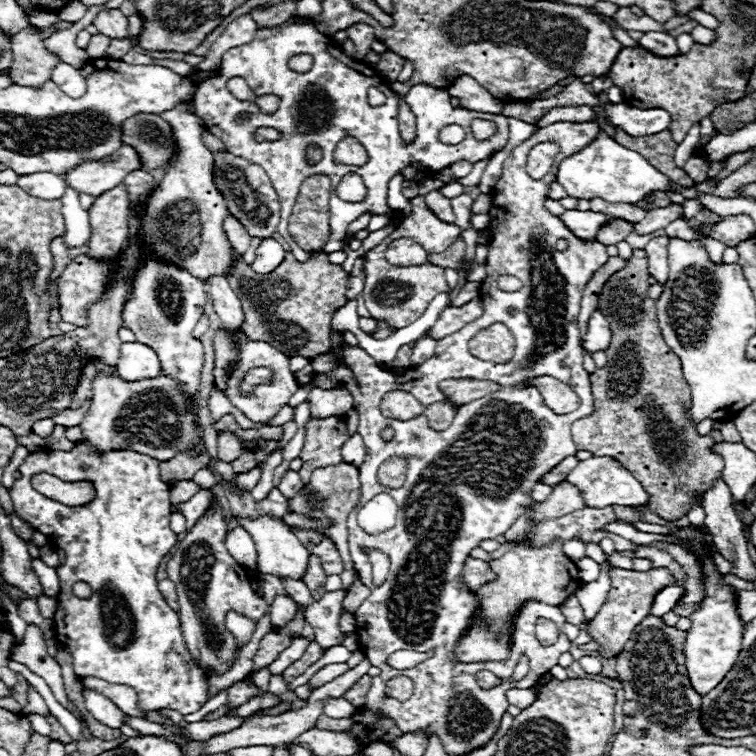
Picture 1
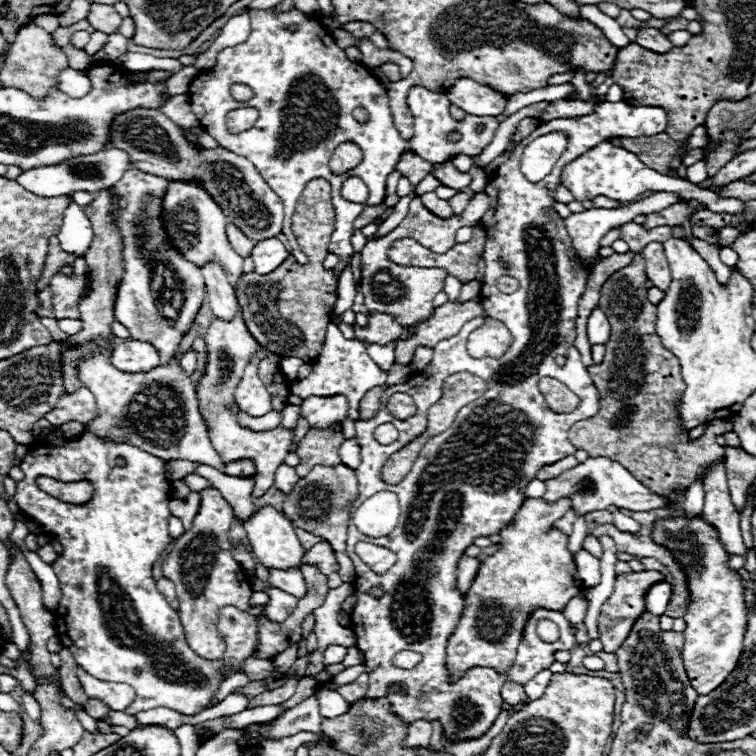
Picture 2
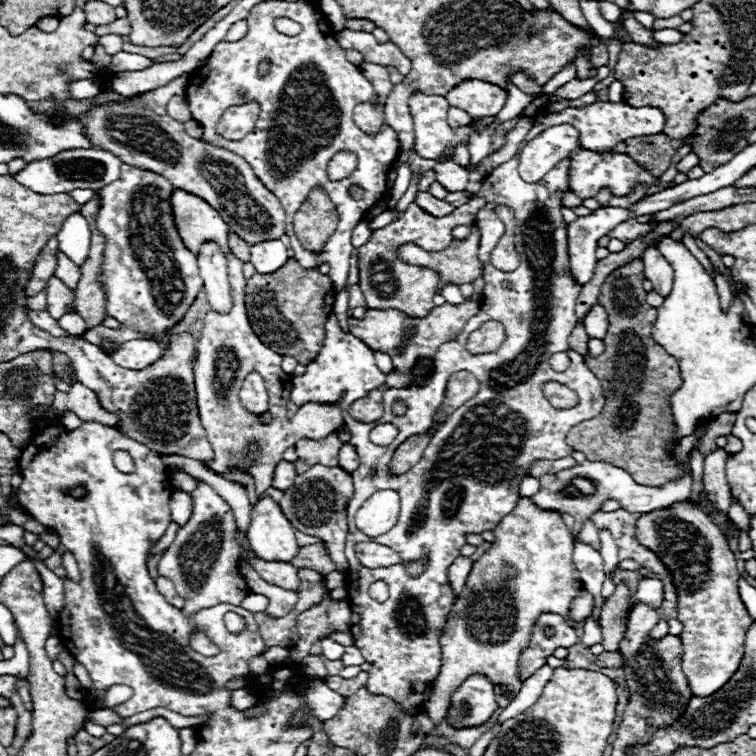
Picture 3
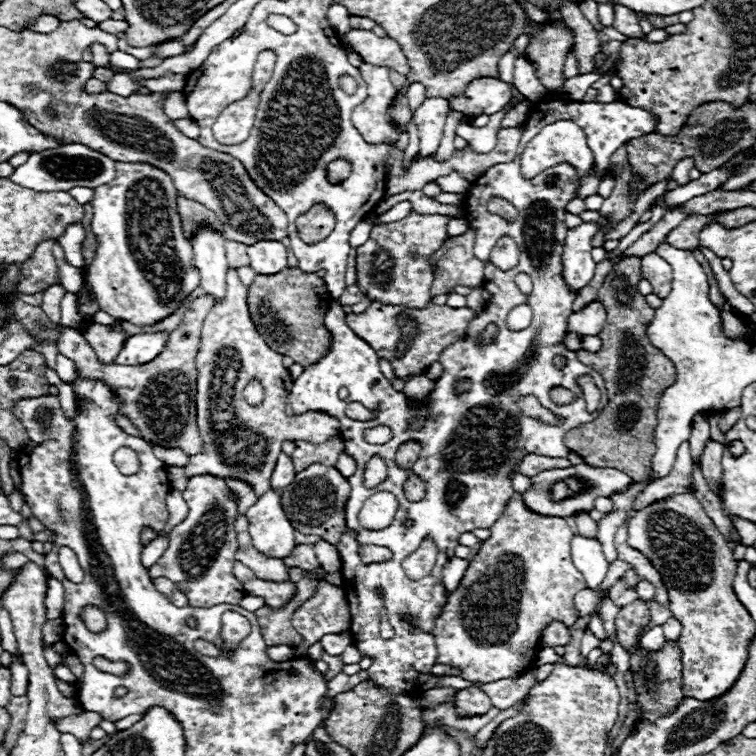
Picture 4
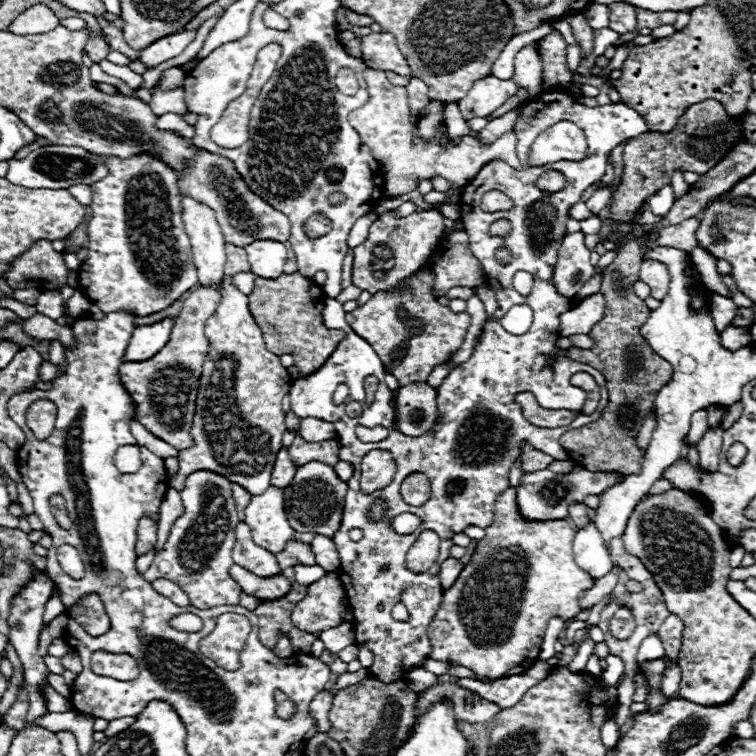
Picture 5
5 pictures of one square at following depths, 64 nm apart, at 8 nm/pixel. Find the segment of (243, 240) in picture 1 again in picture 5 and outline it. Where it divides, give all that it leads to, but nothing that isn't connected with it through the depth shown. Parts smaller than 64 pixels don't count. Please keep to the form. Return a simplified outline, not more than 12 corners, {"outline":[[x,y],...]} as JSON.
{"outline":[[226,244],[226,276],[250,270],[246,250]]}

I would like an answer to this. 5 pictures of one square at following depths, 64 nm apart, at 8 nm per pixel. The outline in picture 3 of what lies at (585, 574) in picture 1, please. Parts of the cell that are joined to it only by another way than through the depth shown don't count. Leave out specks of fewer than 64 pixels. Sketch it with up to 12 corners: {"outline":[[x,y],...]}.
{"outline":[[574,544],[574,566],[594,600],[598,620],[604,560],[598,550]]}

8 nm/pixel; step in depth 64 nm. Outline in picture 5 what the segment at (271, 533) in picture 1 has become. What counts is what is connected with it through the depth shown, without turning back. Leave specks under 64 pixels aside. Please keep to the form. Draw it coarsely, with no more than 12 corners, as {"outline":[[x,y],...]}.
{"outline":[[278,486],[254,496],[244,522],[278,554],[294,538]]}

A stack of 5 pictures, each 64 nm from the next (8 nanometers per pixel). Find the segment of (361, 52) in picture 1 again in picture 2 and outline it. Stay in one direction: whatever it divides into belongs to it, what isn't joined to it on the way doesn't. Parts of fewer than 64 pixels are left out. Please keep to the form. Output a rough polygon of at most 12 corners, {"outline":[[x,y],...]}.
{"outline":[[370,22],[344,26],[354,38],[370,38],[376,28]]}

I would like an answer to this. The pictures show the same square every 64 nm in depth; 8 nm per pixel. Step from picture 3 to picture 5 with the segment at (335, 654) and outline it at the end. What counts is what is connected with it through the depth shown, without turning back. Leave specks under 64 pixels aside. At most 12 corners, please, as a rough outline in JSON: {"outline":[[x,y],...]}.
{"outline":[[352,624],[320,634],[324,648],[338,654],[354,642]]}

